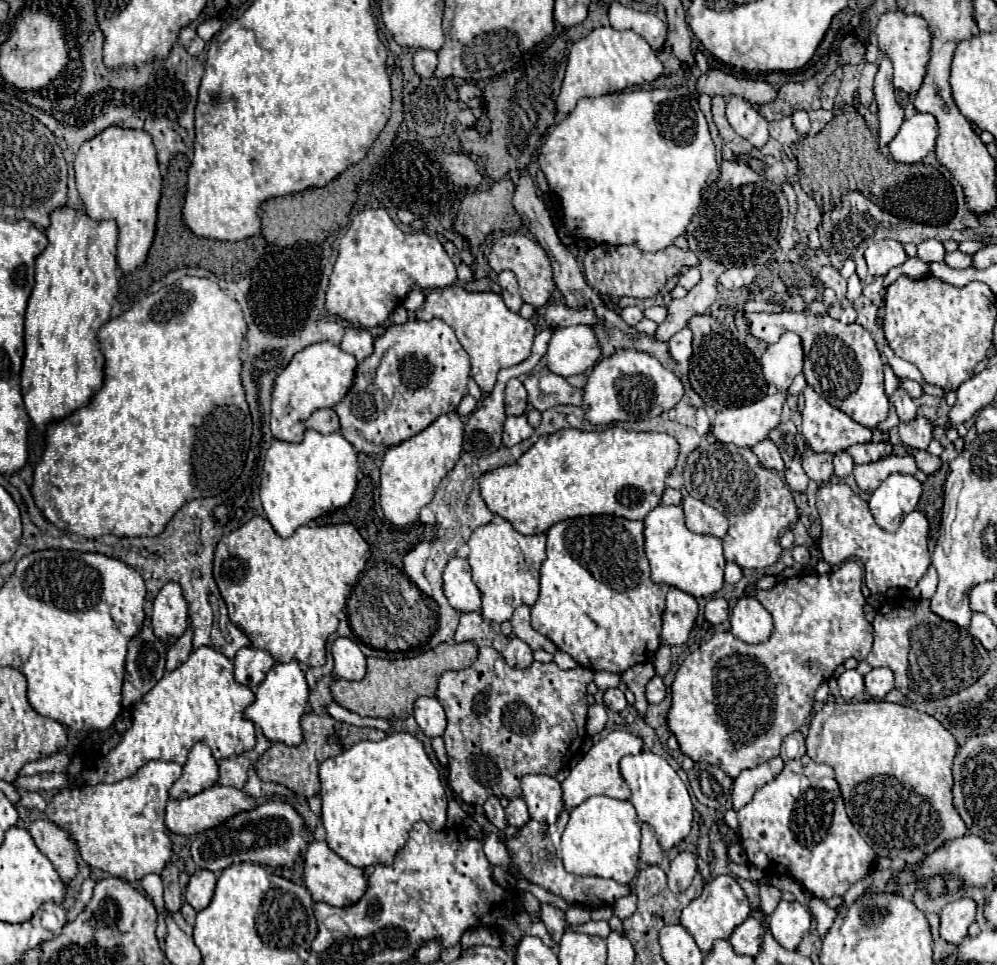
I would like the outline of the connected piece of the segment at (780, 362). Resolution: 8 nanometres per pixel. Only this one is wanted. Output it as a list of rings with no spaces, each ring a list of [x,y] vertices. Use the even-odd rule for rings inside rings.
[[[784,332],[776,344],[770,344],[760,358],[762,374],[768,384],[786,390],[792,380],[802,372],[804,352],[800,338],[794,332]]]

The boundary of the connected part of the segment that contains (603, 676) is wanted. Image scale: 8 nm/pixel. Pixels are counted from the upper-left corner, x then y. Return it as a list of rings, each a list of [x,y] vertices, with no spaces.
[[[596,672],[594,674],[594,684],[606,692],[608,688],[616,688],[620,684],[620,676],[618,674],[612,674],[612,672]]]

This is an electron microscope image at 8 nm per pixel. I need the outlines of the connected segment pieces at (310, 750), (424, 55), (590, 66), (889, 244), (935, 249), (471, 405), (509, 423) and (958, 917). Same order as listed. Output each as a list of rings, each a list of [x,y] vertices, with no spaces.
[[[304,714],[302,718],[302,730],[304,730],[304,742],[300,746],[286,746],[282,742],[274,742],[258,760],[256,772],[264,782],[276,782],[286,788],[290,788],[294,794],[302,798],[318,796],[320,792],[320,778],[318,778],[318,766],[330,758],[338,756],[340,752],[348,750],[352,744],[360,740],[382,740],[386,738],[386,732],[376,728],[358,728],[352,724],[344,724],[334,720],[330,714]]]
[[[418,50],[414,54],[414,70],[422,78],[430,78],[438,66],[438,56],[432,50]]]
[[[610,26],[606,28],[596,28],[592,30],[586,38],[582,38],[580,42],[576,42],[568,54],[568,64],[566,64],[566,76],[564,76],[564,82],[562,82],[562,88],[560,88],[560,96],[556,100],[556,106],[558,106],[558,112],[560,114],[570,114],[578,100],[584,98],[584,96],[602,96],[602,94],[612,94],[612,92],[622,92],[626,88],[632,88],[632,86],[642,86],[644,82],[652,82],[656,80],[660,74],[662,74],[664,66],[662,62],[658,60],[656,52],[652,50],[652,46],[640,36],[636,34],[634,30],[614,30]]]
[[[880,240],[872,244],[864,252],[864,258],[868,262],[868,272],[872,276],[886,276],[890,268],[902,266],[908,260],[904,246],[898,240]]]
[[[924,240],[920,246],[918,246],[918,256],[924,260],[924,262],[942,262],[944,256],[946,256],[946,248],[940,240]]]
[[[468,394],[468,396],[464,396],[464,398],[462,398],[462,402],[458,404],[456,414],[464,418],[464,416],[468,416],[468,414],[470,414],[470,412],[474,412],[474,410],[476,410],[476,400]]]
[[[508,416],[504,422],[504,434],[502,434],[502,442],[504,446],[512,448],[514,444],[530,438],[534,432],[534,428],[528,424],[526,416]]]
[[[968,896],[954,900],[940,912],[940,936],[946,942],[960,944],[968,936],[968,928],[974,920],[976,920],[976,902]]]

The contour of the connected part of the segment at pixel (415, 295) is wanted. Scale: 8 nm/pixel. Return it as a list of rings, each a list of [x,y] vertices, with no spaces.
[[[418,288],[412,290],[402,304],[404,304],[404,308],[406,308],[408,312],[416,312],[418,308],[422,308],[422,304],[424,304],[424,294],[422,294],[422,290],[418,290]]]

